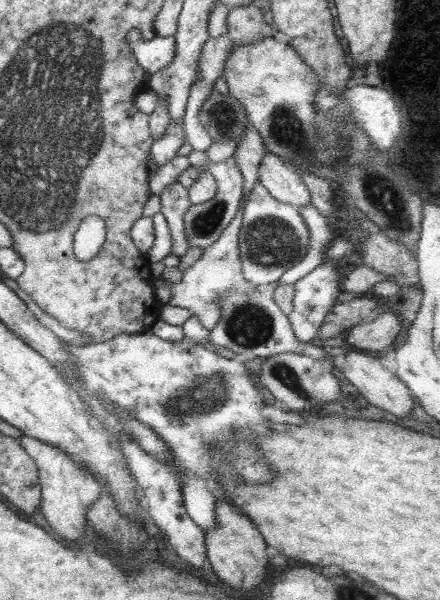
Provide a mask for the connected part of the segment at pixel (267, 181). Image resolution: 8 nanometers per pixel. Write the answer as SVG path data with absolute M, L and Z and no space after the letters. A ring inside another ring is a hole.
M264 154L258 166L258 175L259 182L270 195L282 203L292 204L296 209L311 204L311 193L296 173L292 162L275 154Z

